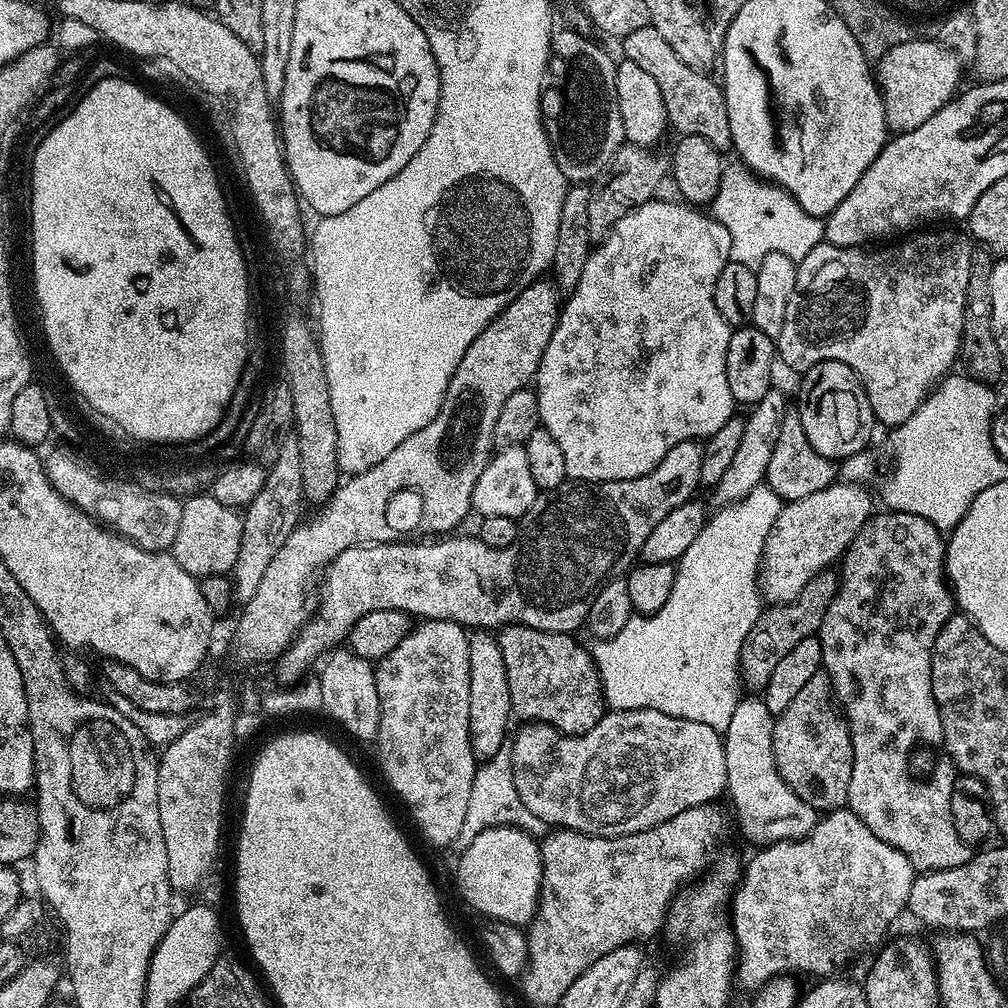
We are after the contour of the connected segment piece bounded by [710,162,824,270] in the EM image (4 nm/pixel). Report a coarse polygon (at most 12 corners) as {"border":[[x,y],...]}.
{"border":[[739,162],[710,212],[730,234],[731,263],[766,254],[799,262],[824,240],[785,188]]}

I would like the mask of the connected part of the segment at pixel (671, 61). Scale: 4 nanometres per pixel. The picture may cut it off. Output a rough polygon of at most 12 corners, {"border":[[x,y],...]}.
{"border":[[651,23],[623,59],[658,82],[680,136],[732,148],[724,89],[686,66]]}

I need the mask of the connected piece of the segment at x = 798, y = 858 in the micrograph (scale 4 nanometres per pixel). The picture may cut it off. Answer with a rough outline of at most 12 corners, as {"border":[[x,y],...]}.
{"border":[[847,806],[761,847],[730,901],[739,987],[839,973],[918,875]]}

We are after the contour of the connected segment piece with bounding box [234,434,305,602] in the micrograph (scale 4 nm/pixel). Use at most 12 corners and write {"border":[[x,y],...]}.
{"border":[[295,434],[243,509],[234,596],[258,590],[270,558],[301,523]]}

